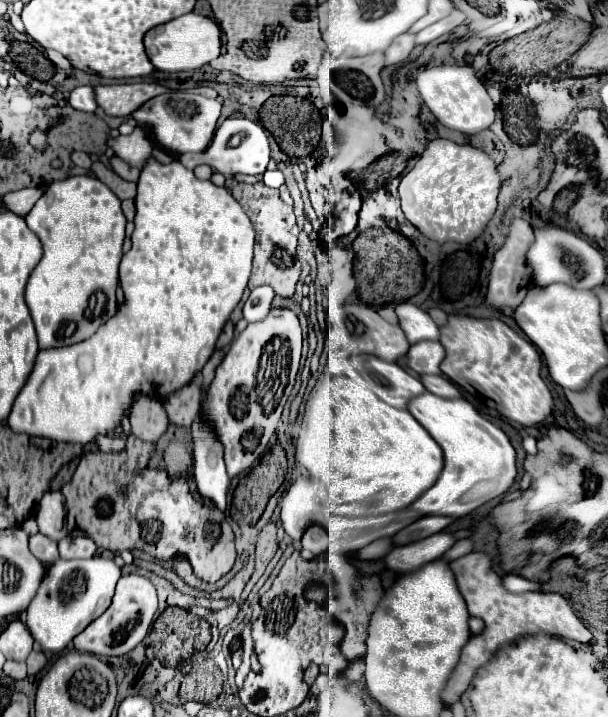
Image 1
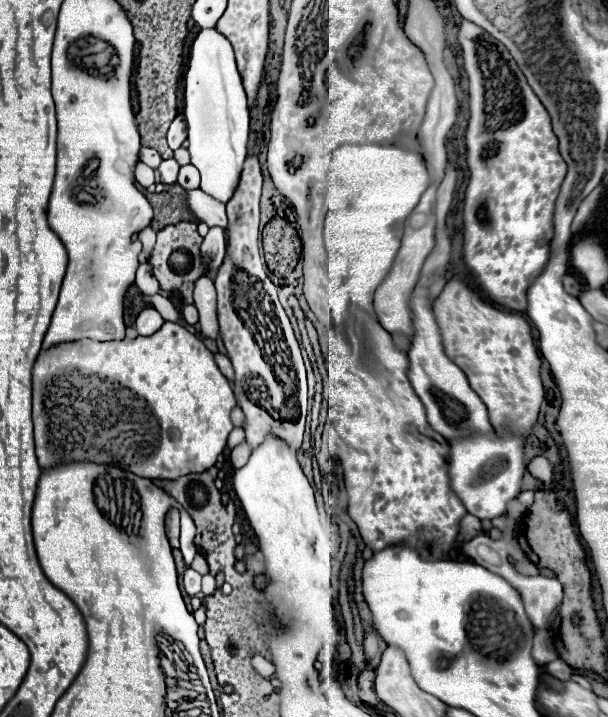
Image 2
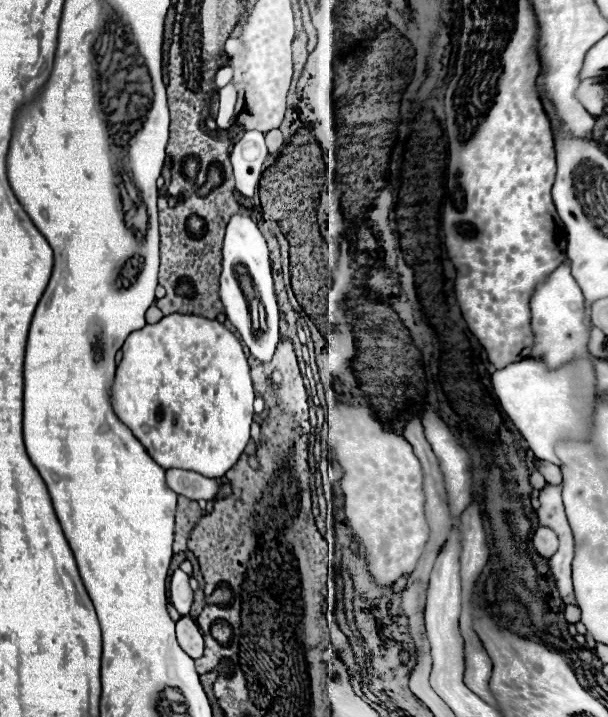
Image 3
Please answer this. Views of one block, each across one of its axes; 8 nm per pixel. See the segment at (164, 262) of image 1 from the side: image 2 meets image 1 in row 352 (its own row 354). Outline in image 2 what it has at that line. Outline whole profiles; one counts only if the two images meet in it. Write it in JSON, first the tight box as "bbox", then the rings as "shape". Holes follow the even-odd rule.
{"bbox":[32,322,236,480],"shape":[[[166,322],[156,334],[152,336],[138,336],[136,340],[110,340],[110,342],[96,342],[96,340],[80,340],[68,342],[64,346],[52,346],[52,350],[42,350],[34,362],[32,370],[32,422],[34,422],[34,444],[36,444],[36,458],[42,470],[50,470],[58,464],[68,462],[92,462],[92,464],[108,464],[122,470],[128,470],[142,478],[168,478],[174,480],[184,474],[204,472],[216,464],[220,452],[226,446],[226,438],[234,428],[230,422],[230,412],[236,406],[230,382],[222,376],[218,366],[214,364],[212,352],[188,330],[178,324]]]}

